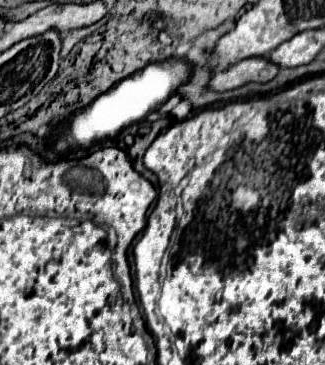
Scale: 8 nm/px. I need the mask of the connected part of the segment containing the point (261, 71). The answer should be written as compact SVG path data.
M246 58L240 64L234 64L232 68L218 72L210 78L208 90L214 92L228 92L236 90L240 86L246 86L250 82L260 82L266 84L278 74L278 66L274 66L268 58Z

